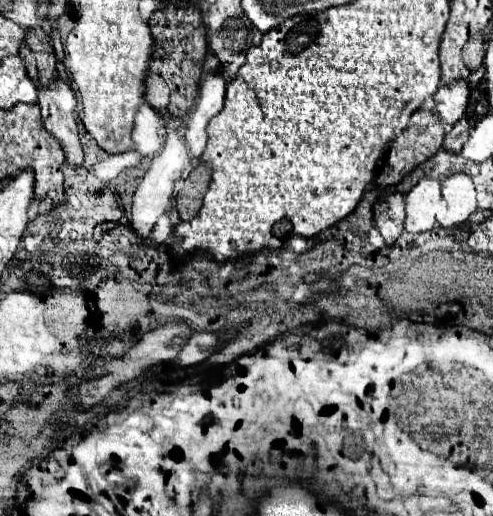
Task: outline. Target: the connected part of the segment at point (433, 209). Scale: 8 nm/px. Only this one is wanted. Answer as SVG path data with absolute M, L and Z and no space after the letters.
M421 178L407 194L405 194L405 230L407 232L425 232L433 226L461 226L467 222L469 214L477 208L477 198L473 194L473 206L465 206L465 198L461 202L445 202L445 190L441 184L431 178Z

